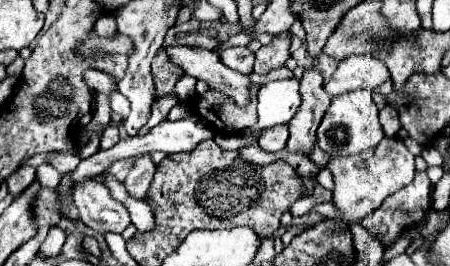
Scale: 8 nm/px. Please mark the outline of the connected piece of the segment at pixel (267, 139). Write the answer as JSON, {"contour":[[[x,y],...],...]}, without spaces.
{"contour":[[[278,125],[278,127],[266,129],[258,143],[264,151],[280,151],[286,147],[286,141],[288,141],[288,125]]]}

